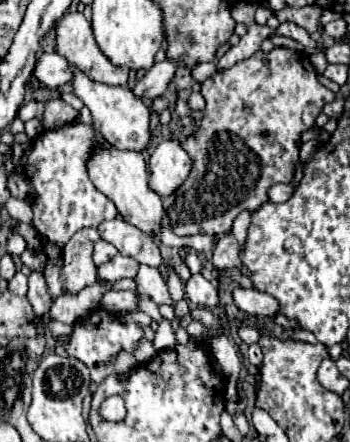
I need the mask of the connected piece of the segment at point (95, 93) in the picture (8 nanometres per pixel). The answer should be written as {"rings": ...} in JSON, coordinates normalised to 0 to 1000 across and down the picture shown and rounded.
{"rings":[[[209,152],[209,183],[203,183],[203,192],[209,192],[209,210],[260,251],[266,283],[294,305],[300,319],[311,319],[334,337],[374,337],[374,342],[403,342],[403,337],[414,337],[431,324],[431,310],[426,310],[431,305],[426,301],[426,247],[369,201],[271,188],[220,152]]]}

